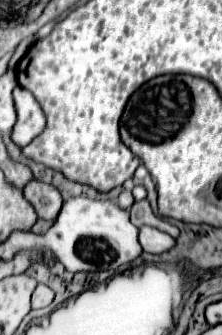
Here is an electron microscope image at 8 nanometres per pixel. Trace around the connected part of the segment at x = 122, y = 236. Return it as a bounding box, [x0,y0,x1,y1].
[30,196,142,272]

